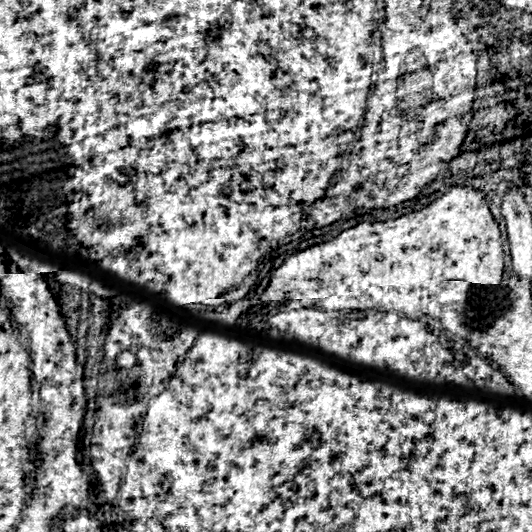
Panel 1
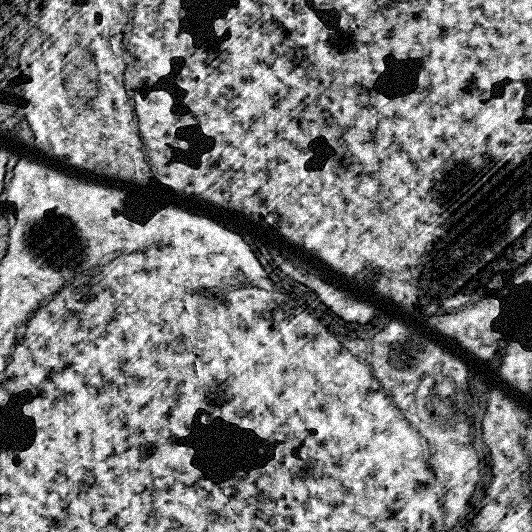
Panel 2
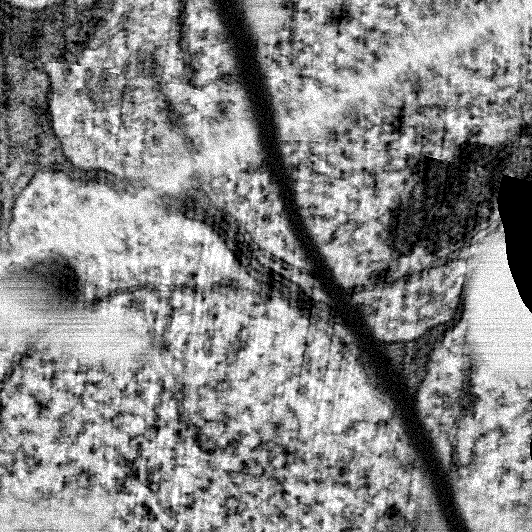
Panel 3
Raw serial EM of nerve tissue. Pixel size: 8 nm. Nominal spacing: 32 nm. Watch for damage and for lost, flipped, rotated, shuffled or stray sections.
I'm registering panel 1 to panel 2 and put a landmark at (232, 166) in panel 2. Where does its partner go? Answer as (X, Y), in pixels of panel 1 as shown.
(274, 143)

